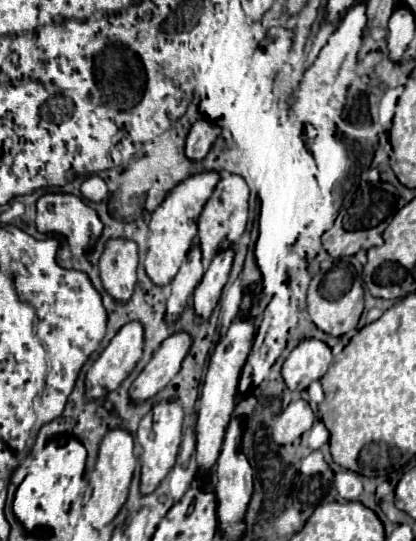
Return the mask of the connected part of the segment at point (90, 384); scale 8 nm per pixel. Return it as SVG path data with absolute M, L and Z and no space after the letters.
M126 323L100 353L96 363L86 373L86 399L98 399L114 391L136 367L142 357L144 329L142 323Z

